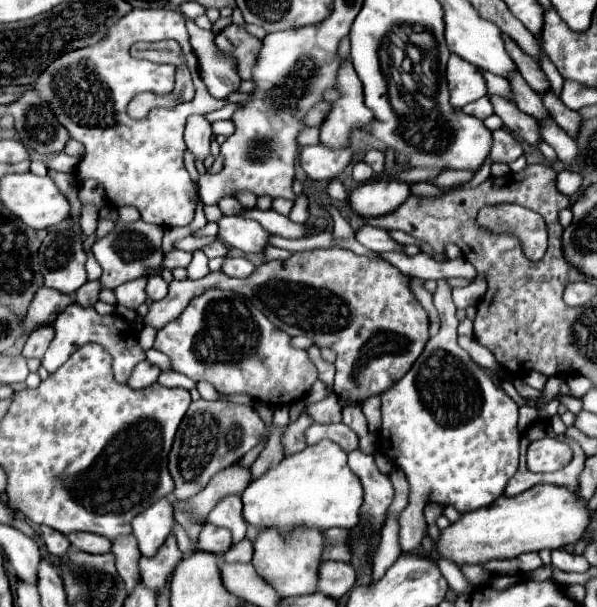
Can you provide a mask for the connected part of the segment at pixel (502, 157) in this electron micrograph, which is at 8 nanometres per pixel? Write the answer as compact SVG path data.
M497 129L493 131L493 149L489 159L493 163L513 163L517 157L523 155L521 143L513 137L513 133L509 133L507 129Z

